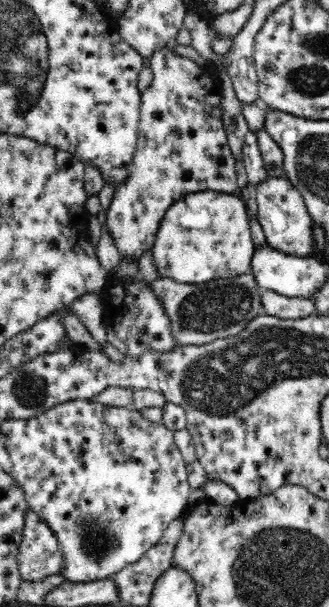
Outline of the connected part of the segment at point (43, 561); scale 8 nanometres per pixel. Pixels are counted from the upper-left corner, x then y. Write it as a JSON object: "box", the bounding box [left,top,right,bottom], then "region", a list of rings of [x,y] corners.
{"box":[17,509,64,582],"region":[[[28,509],[17,554],[21,582],[44,582],[64,572],[64,553],[54,530],[40,515]]]}

